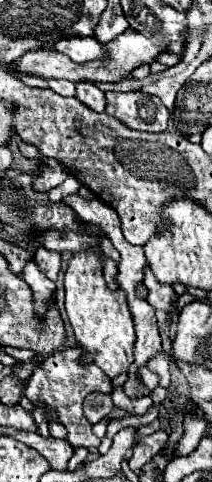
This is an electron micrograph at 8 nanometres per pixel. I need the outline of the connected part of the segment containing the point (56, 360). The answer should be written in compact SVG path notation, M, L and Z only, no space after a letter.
M65 349L65 351L55 351L51 357L43 359L41 365L33 371L33 375L27 381L27 399L31 403L43 401L47 407L57 409L59 421L67 429L67 439L73 447L99 447L101 439L97 439L91 431L91 423L85 419L81 403L91 391L101 391L101 393L111 393L111 379L105 377L101 369L95 369L95 365L89 365L83 369L79 365L79 349Z

